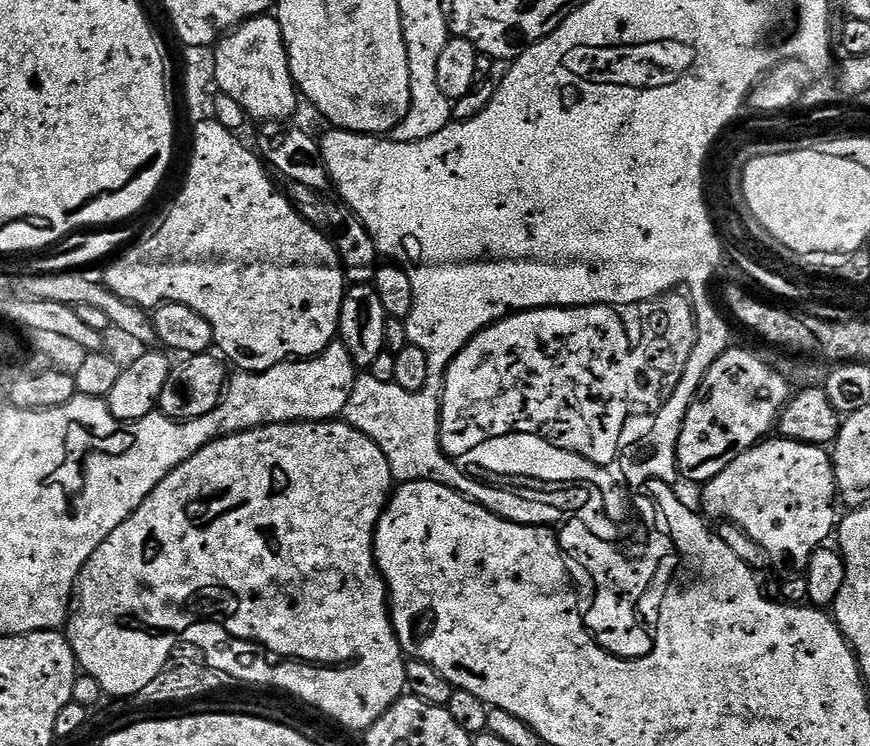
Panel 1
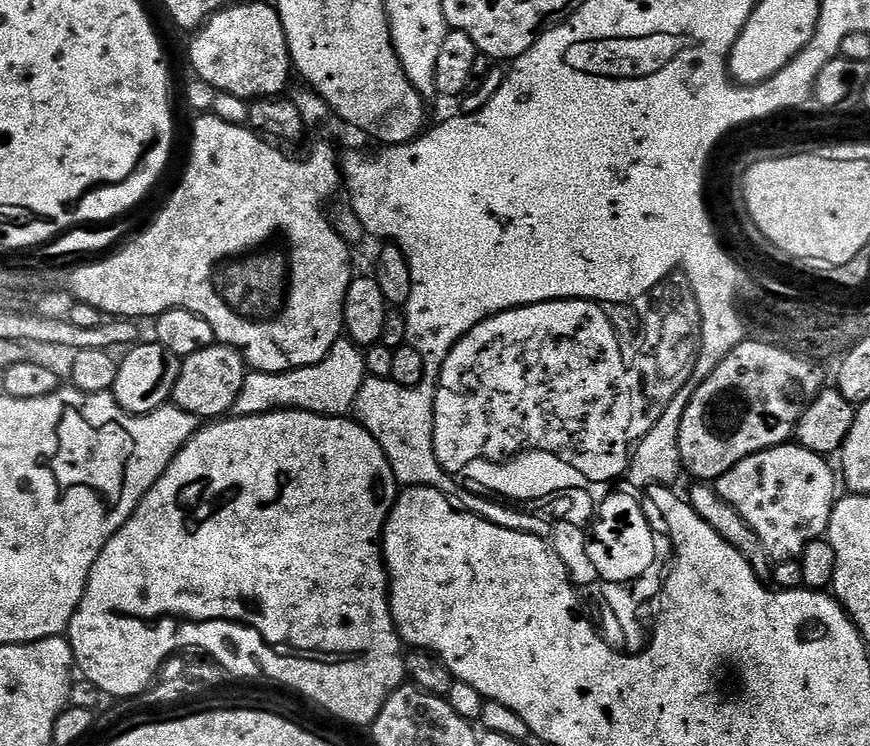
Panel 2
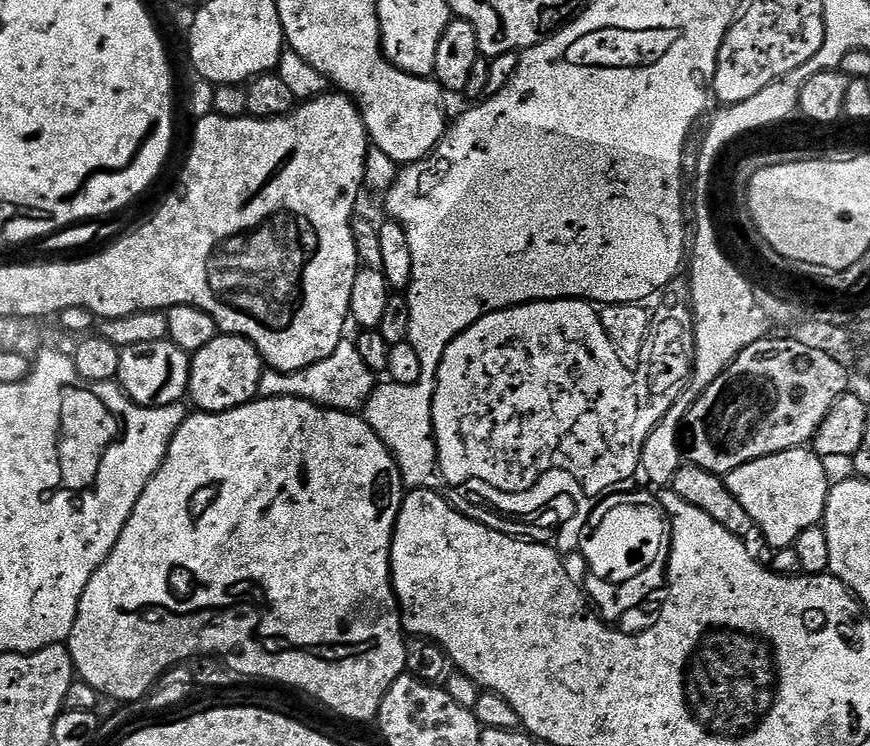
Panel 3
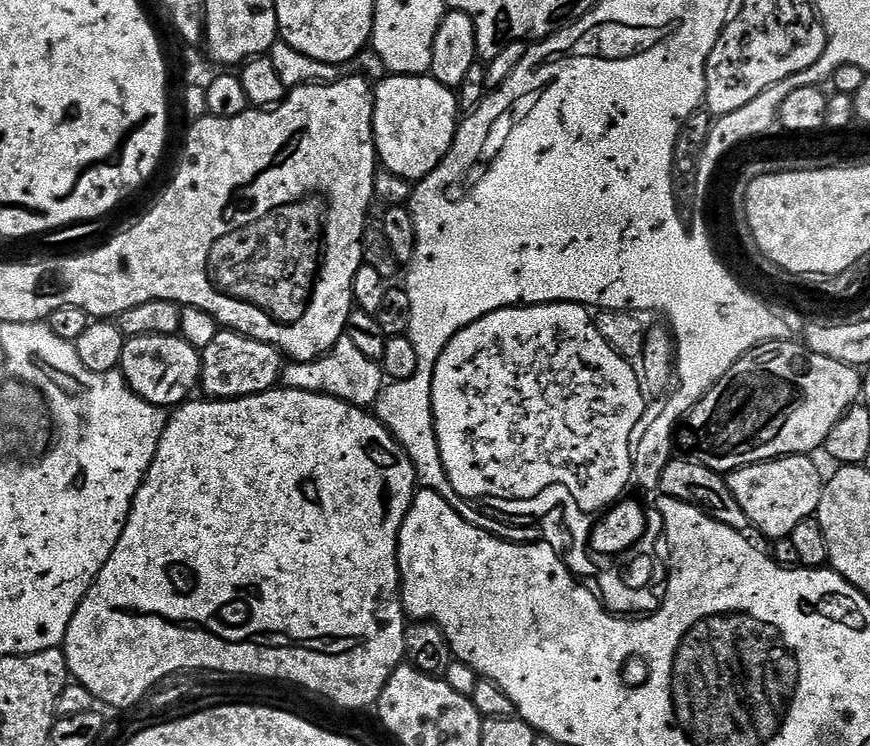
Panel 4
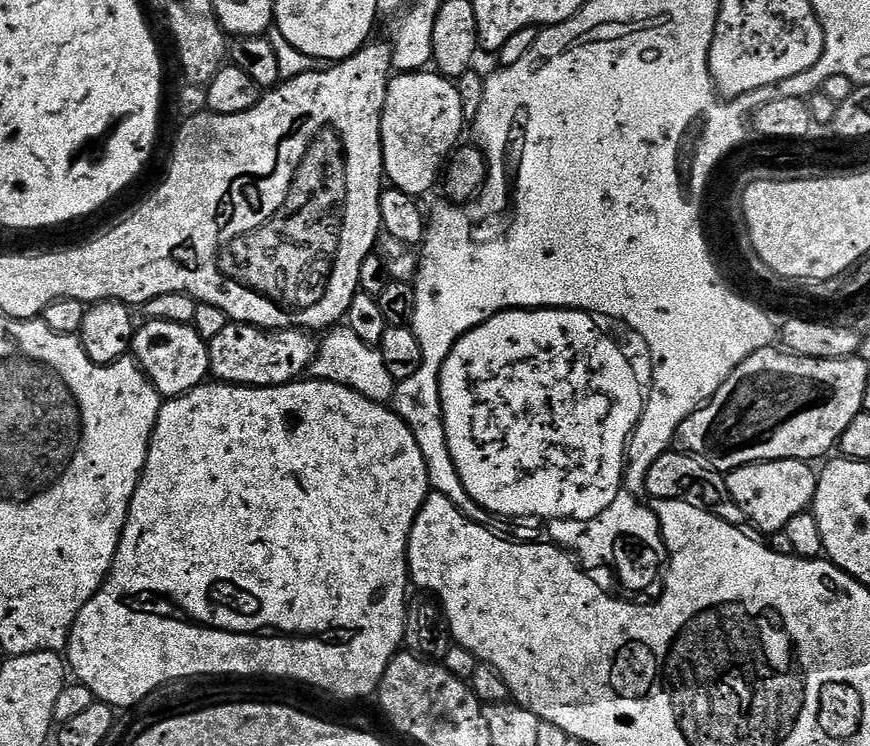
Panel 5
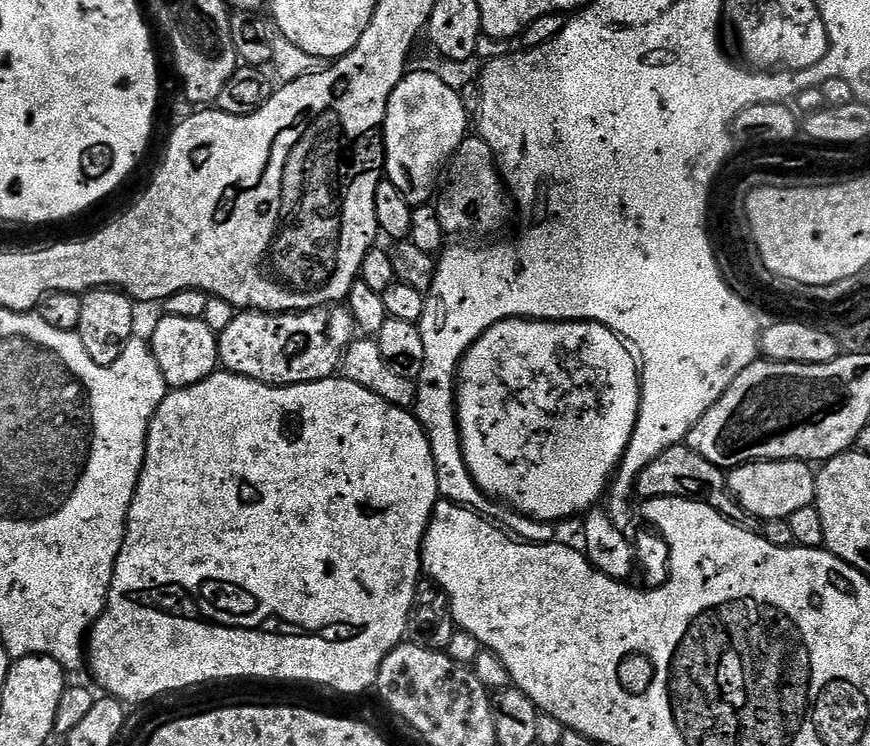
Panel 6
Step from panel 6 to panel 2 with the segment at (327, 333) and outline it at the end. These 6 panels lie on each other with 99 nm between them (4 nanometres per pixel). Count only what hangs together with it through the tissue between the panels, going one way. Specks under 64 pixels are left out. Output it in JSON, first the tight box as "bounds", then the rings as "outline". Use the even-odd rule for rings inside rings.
{"bounds":[171,342,246,422],"outline":[[[219,342],[198,354],[190,354],[180,361],[178,382],[174,382],[171,403],[182,410],[199,416],[201,421],[212,422],[224,418],[236,407],[238,394],[242,394],[246,365],[237,348]]]}

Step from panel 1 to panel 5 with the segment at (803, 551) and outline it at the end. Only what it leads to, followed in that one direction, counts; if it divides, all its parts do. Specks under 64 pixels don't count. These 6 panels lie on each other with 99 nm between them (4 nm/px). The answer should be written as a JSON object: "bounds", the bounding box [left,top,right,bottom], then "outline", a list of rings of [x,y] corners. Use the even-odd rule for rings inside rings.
{"bounds":[724,460,817,534],"outline":[[[763,460],[760,464],[747,464],[741,468],[735,468],[724,476],[726,486],[730,490],[730,498],[742,506],[745,517],[749,521],[753,520],[764,534],[773,532],[783,532],[786,522],[794,518],[794,514],[802,514],[812,507],[812,499],[816,497],[816,477],[817,473],[812,472],[813,465],[803,460]]]}

